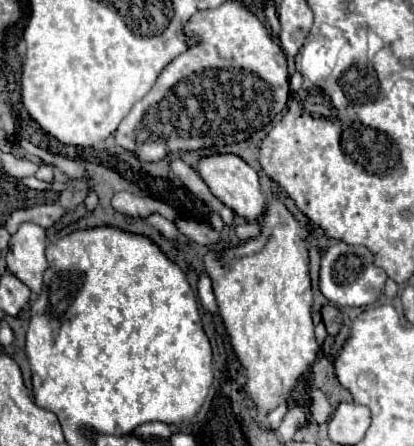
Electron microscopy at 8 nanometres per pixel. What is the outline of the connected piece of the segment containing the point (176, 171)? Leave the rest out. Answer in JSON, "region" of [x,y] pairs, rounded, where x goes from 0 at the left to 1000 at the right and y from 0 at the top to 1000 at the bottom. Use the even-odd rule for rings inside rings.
{"region":[[[425,350],[425,354],[411,363],[411,381],[415,381],[415,390],[420,390],[469,439],[478,439],[483,448],[493,448],[517,475],[527,475],[527,480],[536,484],[541,502],[551,502],[551,507],[560,502],[565,475],[560,475],[541,453],[531,453],[531,448],[502,426],[498,408],[478,395],[478,386],[473,386],[464,372],[454,372],[435,350]]]}

